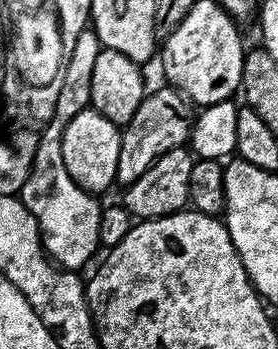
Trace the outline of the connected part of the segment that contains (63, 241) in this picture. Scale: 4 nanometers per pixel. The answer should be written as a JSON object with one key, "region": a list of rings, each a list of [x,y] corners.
{"region":[[[87,30],[79,34],[79,38],[75,38],[69,61],[65,63],[63,74],[56,85],[57,97],[53,100],[53,117],[49,120],[50,126],[55,130],[54,135],[38,135],[31,174],[27,174],[27,182],[23,182],[19,193],[20,200],[25,203],[27,210],[31,210],[41,227],[46,253],[66,270],[81,270],[101,248],[99,218],[102,201],[97,201],[100,199],[94,193],[80,188],[71,178],[71,174],[67,174],[67,166],[63,163],[63,142],[57,135],[67,130],[67,122],[71,122],[75,114],[90,107],[91,74],[95,70],[95,62],[101,50],[99,38],[92,30]]]}

